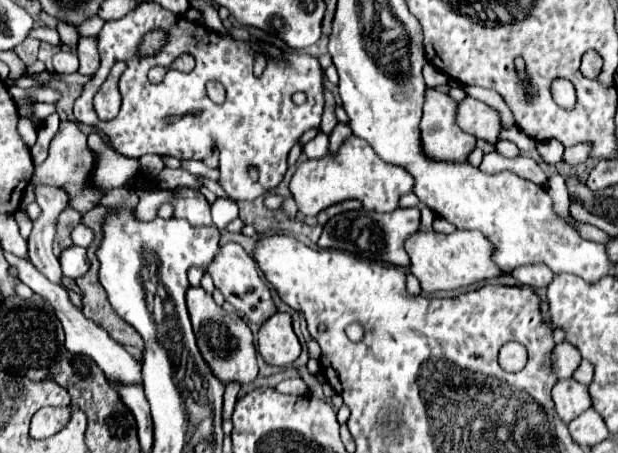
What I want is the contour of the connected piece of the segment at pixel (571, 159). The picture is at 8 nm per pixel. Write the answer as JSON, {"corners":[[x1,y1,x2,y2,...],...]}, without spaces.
{"corners":[[579,143,573,147,565,149,563,159,570,165,576,165,585,161,591,152,591,145,589,143]]}

